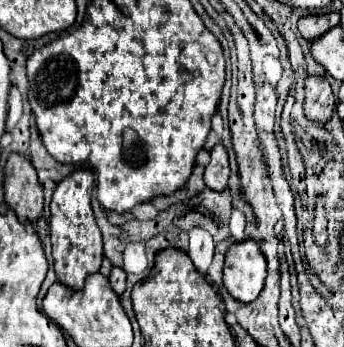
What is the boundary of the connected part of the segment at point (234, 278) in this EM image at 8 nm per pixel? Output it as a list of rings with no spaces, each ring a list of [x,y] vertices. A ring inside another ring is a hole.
[[[253,239],[243,243],[233,243],[225,257],[223,281],[233,299],[241,303],[251,303],[257,299],[265,285],[267,263],[259,245]]]

